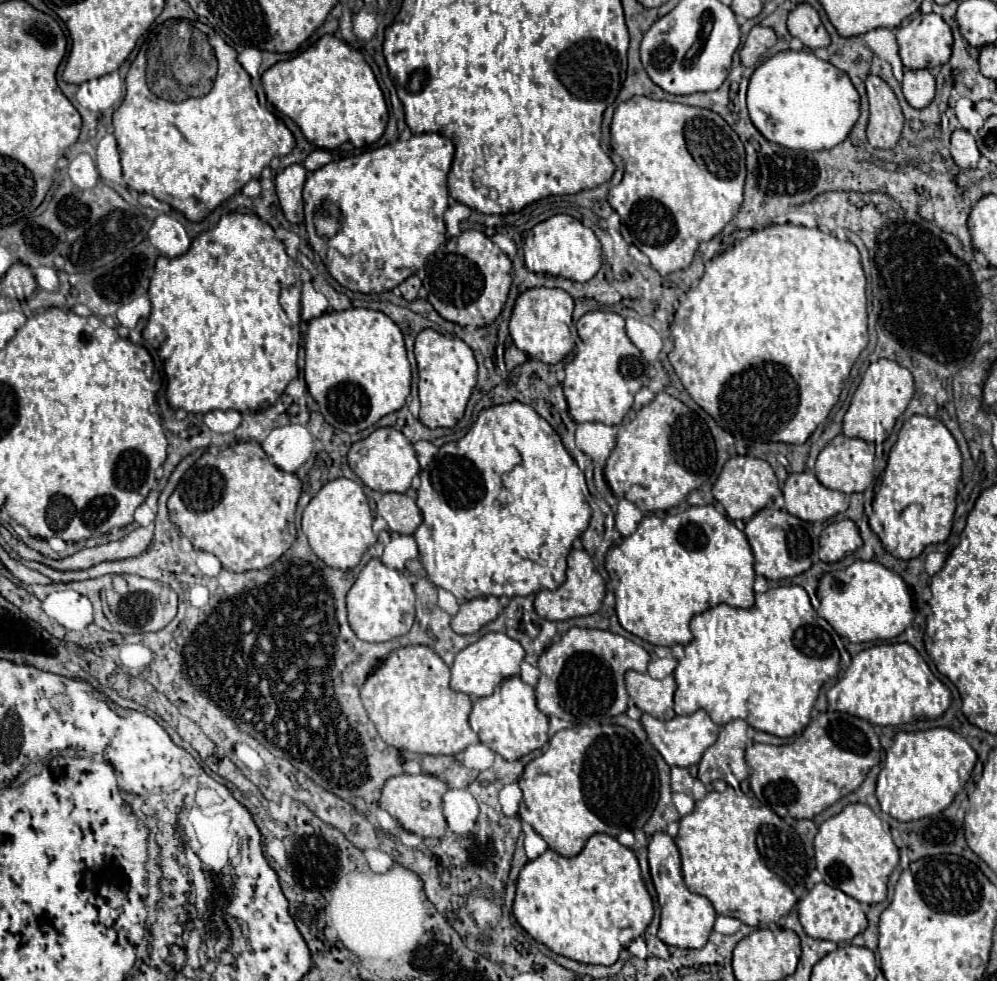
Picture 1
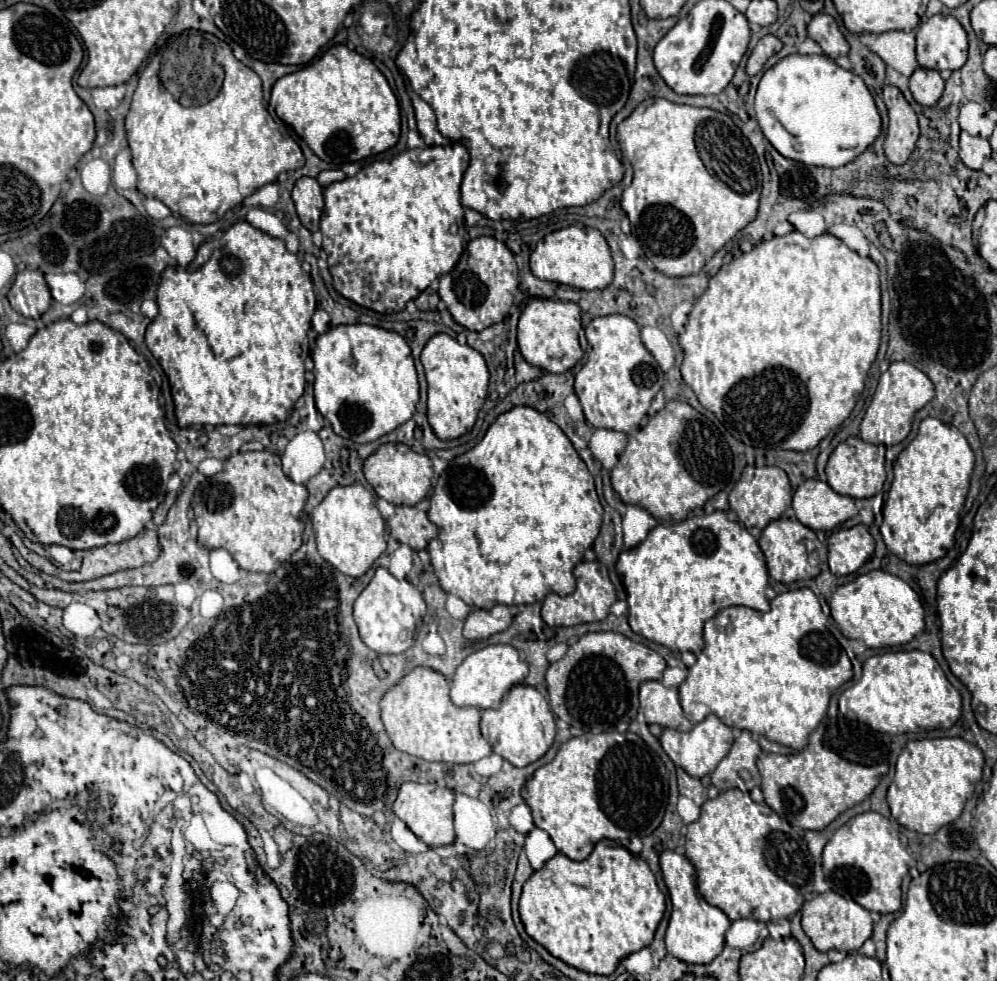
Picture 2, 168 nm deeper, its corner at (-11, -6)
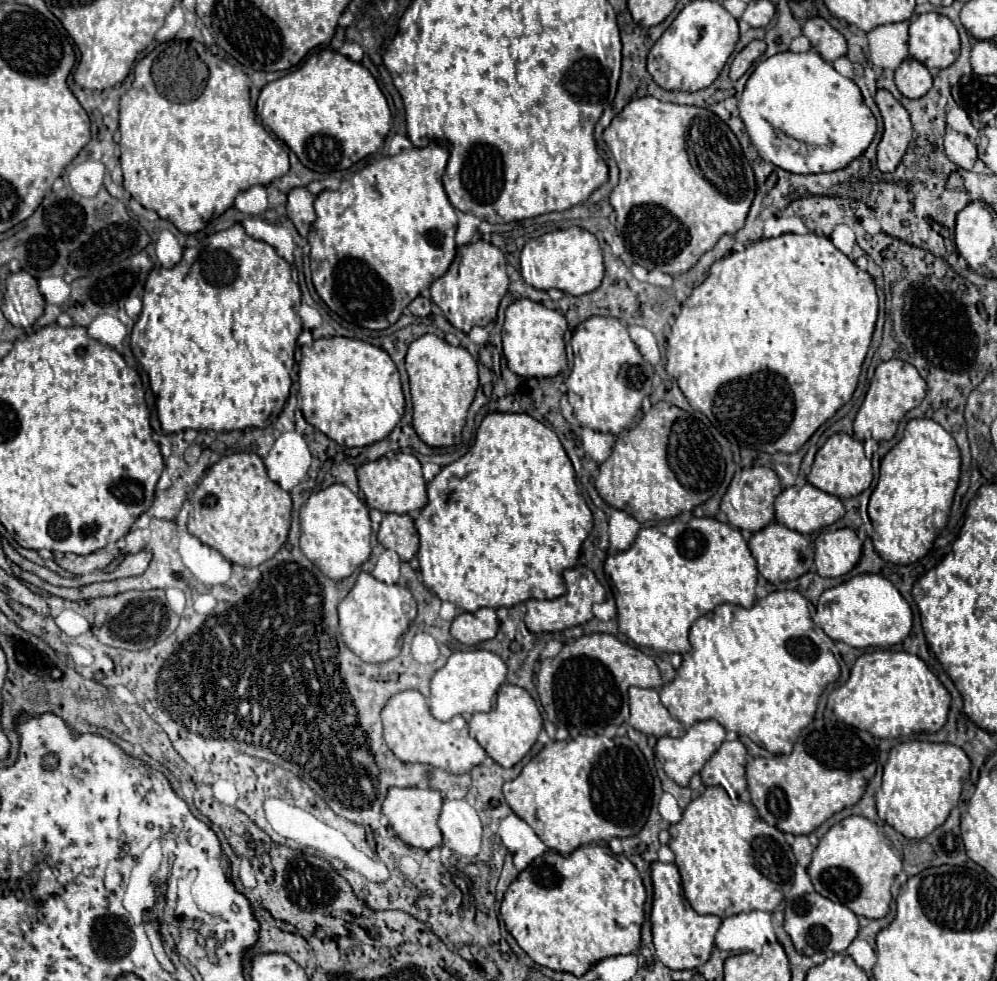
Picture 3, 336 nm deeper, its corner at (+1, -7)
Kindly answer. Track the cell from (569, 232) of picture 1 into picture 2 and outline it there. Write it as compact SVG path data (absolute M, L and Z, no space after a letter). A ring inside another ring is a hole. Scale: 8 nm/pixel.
M567 227L543 237L531 253L531 271L539 279L551 283L563 283L577 289L593 291L605 289L613 279L613 259L605 237L597 229Z

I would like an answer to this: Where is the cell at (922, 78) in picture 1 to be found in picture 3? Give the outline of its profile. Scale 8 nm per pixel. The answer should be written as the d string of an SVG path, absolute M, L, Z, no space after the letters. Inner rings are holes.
M915 58L903 60L903 64L895 70L895 84L905 98L911 98L911 100L921 98L923 94L929 92L931 82L933 78L929 70L923 64L919 64Z

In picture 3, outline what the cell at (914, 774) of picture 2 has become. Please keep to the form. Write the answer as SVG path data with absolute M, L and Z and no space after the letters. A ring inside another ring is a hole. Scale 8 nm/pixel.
M919 740L895 744L883 768L883 786L875 796L879 818L905 838L925 838L947 820L951 808L959 802L963 780L969 776L969 768L971 762L967 754L953 744Z

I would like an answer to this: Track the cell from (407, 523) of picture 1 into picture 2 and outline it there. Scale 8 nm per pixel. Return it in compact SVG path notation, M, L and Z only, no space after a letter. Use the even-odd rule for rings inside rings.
M399 505L395 515L387 521L389 533L395 541L409 545L415 551L421 551L427 547L431 539L437 535L437 527L429 521L425 511L419 511L417 507Z

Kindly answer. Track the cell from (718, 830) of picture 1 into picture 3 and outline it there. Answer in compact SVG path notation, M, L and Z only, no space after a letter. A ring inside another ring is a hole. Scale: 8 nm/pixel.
M721 776L715 784L705 786L705 792L685 808L681 822L669 826L669 834L669 848L675 852L675 864L681 872L685 898L699 914L715 914L719 918L727 918L753 910L773 912L785 898L783 884L793 882L795 856L783 832L775 826L769 826L757 814L748 789L737 794L725 776Z

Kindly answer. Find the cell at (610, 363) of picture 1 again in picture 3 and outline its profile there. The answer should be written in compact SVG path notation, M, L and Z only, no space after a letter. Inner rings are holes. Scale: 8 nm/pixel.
M593 316L573 330L571 338L575 364L565 380L567 398L581 426L597 432L621 434L635 418L641 402L651 390L653 366L643 360L637 346L629 338L627 328L615 318Z

